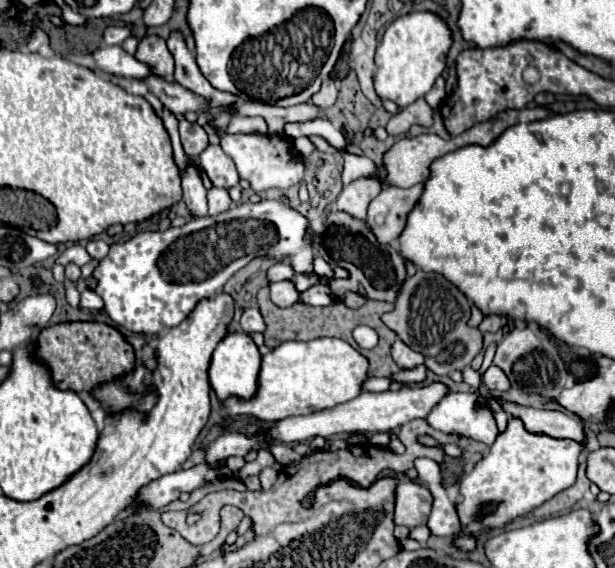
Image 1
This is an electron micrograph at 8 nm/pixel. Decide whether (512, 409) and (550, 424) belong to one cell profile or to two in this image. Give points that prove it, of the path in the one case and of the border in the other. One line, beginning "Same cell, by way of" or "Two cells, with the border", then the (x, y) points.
Same cell, by way of (532, 418)

